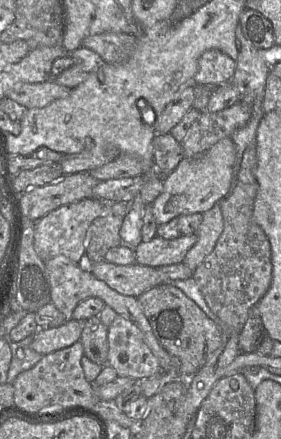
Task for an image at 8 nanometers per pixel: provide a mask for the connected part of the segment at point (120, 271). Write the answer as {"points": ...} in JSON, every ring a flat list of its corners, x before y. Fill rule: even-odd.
{"points":[[102,260,90,264,88,269,97,279,104,281,118,293,136,298,167,282,157,268,137,263,116,265]]}

